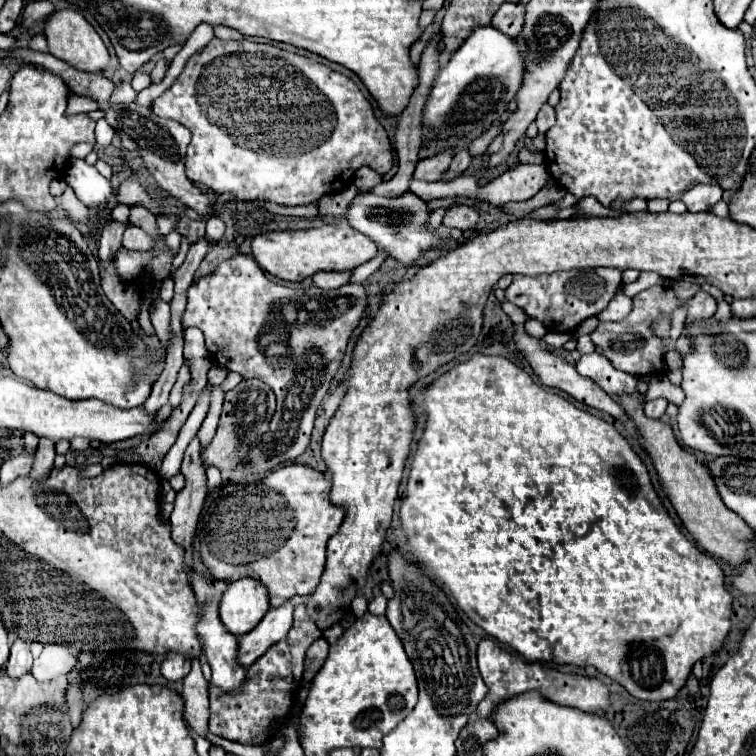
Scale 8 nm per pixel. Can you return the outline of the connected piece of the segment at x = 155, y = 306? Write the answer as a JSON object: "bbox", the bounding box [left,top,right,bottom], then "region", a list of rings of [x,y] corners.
{"bbox":[150,298,170,346],"region":[[[156,298],[152,302],[152,306],[150,306],[150,320],[152,320],[152,326],[154,326],[162,346],[166,346],[168,338],[170,338],[170,326],[168,326],[168,322],[170,322],[170,308],[168,308],[168,304],[164,300]]]}

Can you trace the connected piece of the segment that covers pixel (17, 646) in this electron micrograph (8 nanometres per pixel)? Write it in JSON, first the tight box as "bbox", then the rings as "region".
{"bbox":[6,638,32,678],"region":[[[16,638],[16,640],[12,642],[12,652],[10,652],[10,658],[8,658],[8,662],[6,662],[8,676],[10,676],[10,678],[20,678],[20,676],[24,676],[30,668],[32,668],[32,654],[30,654],[30,650],[28,650],[28,644]]]}

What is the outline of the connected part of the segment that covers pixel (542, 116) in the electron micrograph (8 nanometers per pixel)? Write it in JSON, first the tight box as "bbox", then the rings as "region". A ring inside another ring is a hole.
{"bbox":[536,104,556,134],"region":[[[544,104],[542,108],[540,108],[540,112],[538,112],[538,116],[536,116],[536,124],[538,124],[538,130],[542,132],[542,134],[546,134],[552,126],[554,126],[554,122],[556,122],[556,114],[554,114],[554,108],[550,106],[550,104]]]}

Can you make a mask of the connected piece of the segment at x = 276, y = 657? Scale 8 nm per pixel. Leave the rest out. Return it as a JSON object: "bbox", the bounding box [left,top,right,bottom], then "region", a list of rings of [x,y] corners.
{"bbox":[208,604,322,744],"region":[[[300,604],[294,610],[294,624],[290,628],[290,634],[270,646],[266,654],[262,654],[254,664],[248,666],[244,688],[238,694],[220,694],[218,688],[210,686],[210,720],[208,730],[216,736],[222,736],[232,742],[242,744],[258,744],[264,740],[270,740],[272,734],[276,734],[286,718],[290,716],[296,690],[302,682],[304,672],[304,654],[308,646],[318,640],[322,632],[316,628],[316,624],[306,616],[306,608]]]}

